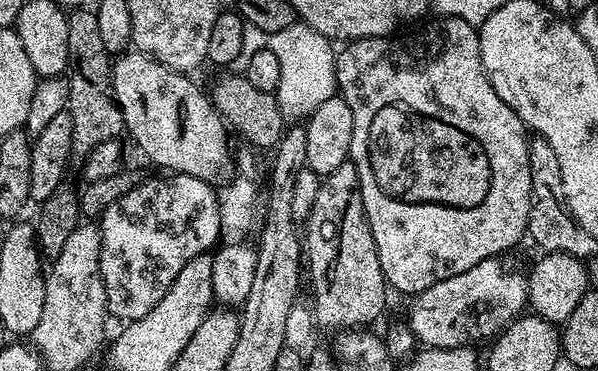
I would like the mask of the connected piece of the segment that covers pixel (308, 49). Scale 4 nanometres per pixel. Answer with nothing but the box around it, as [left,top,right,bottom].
[266,24,337,120]

